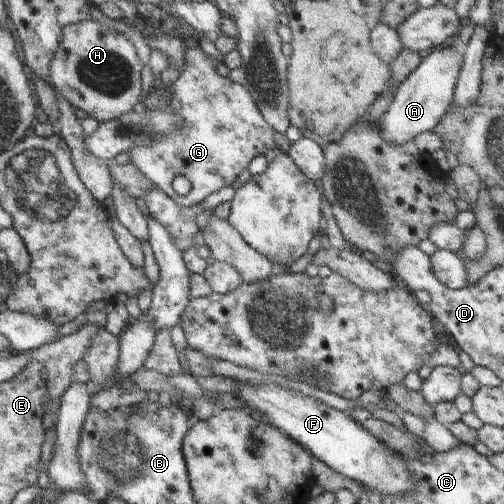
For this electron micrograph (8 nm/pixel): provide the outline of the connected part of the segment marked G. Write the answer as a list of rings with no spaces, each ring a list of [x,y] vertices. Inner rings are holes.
[[[197,46],[187,47],[185,72],[169,86],[160,84],[159,94],[149,93],[145,100],[143,108],[151,112],[173,108],[183,118],[183,128],[161,134],[151,146],[129,150],[130,162],[183,208],[195,206],[209,194],[231,186],[251,159],[275,147],[275,132],[259,114],[249,90],[242,84],[228,83],[228,77],[219,76],[210,64],[210,56],[205,55],[198,53]],[[165,92],[174,92],[174,95],[169,98]],[[178,175],[189,181],[190,190],[185,195],[173,190],[173,180]]]

